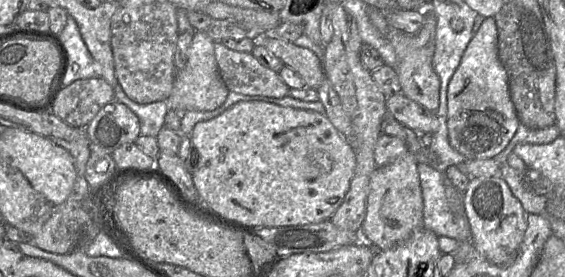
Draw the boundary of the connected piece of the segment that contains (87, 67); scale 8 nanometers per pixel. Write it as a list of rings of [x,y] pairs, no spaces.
[[[68,16],[59,36],[69,55],[64,87],[79,79],[101,77],[101,67],[91,56],[73,17]]]

